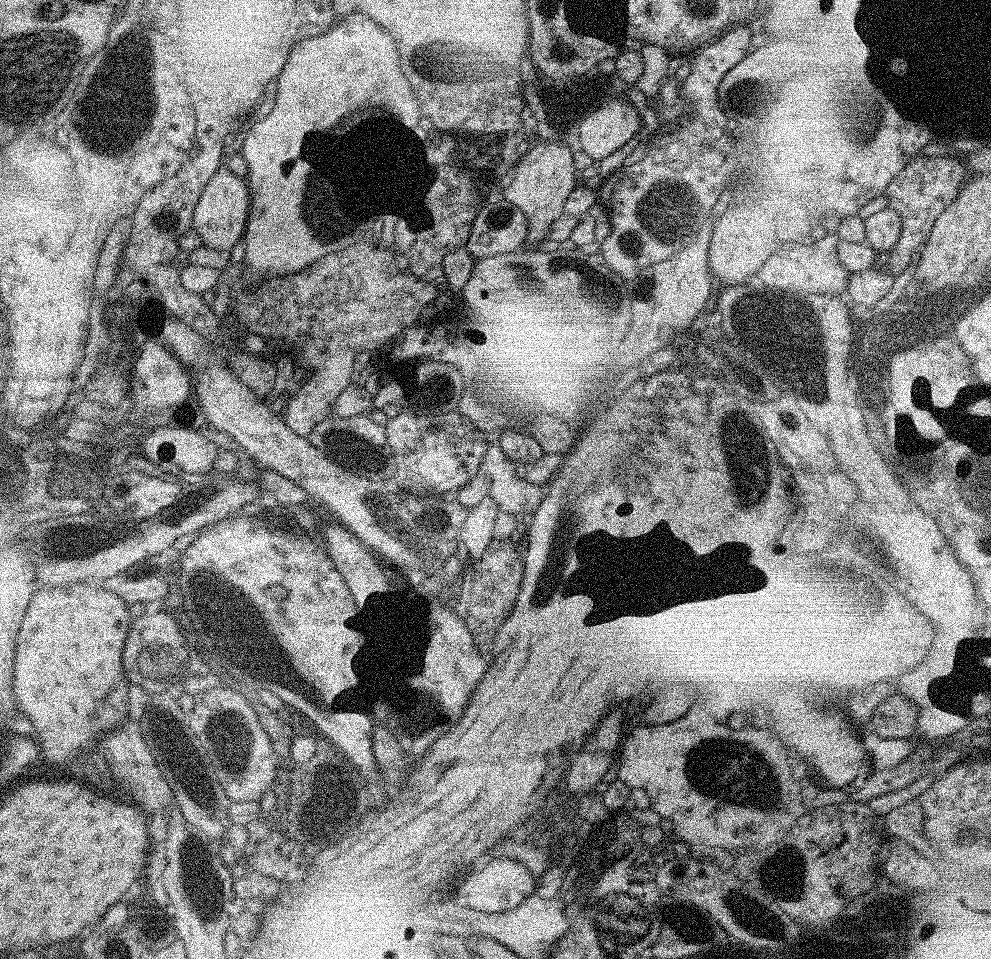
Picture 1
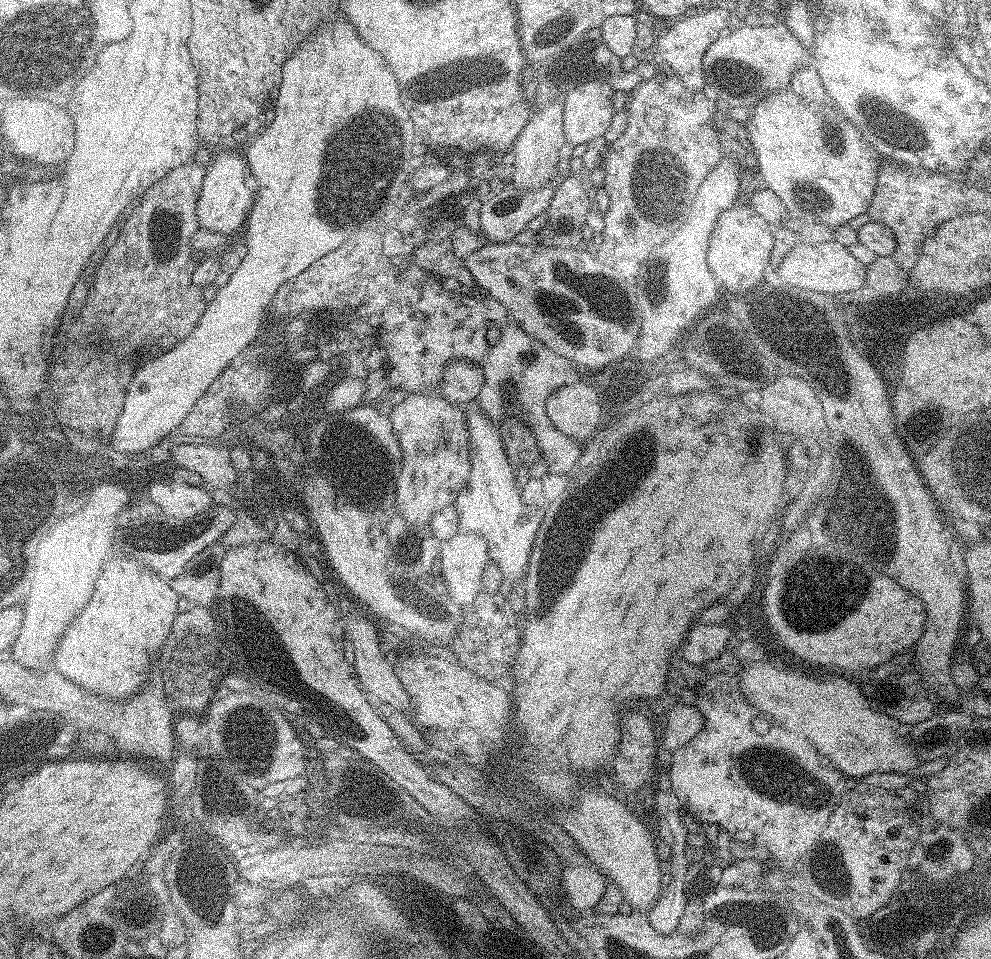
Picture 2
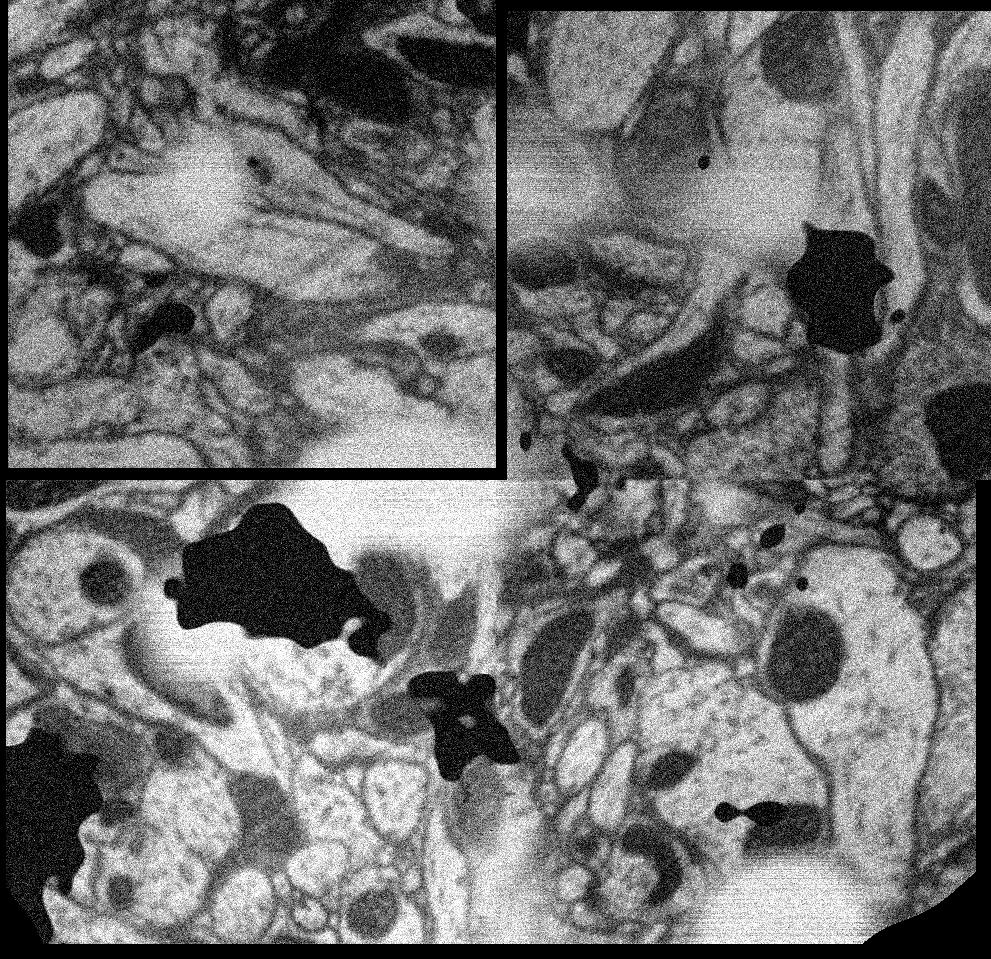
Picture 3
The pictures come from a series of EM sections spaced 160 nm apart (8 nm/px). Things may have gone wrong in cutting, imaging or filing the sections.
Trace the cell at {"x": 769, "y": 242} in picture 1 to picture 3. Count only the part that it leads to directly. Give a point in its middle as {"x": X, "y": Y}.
{"x": 395, "y": 796}

